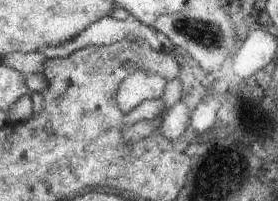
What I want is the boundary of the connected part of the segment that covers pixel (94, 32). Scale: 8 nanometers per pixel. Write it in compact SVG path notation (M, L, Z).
M111 16L103 17L103 19L98 19L89 27L86 27L83 31L81 31L81 33L79 33L79 35L77 35L77 37L75 37L75 39L69 39L69 41L66 41L65 43L57 45L57 47L43 47L40 51L47 58L64 58L69 57L69 55L73 55L73 53L75 53L75 51L79 51L79 49L93 46L108 46L116 41L123 41L124 39L147 43L147 45L151 45L151 49L155 49L157 53L167 53L167 55L171 55L171 57L173 57L173 59L177 59L182 66L191 65L191 57L189 57L189 53L187 53L187 51L183 51L183 49L175 47L175 45L171 43L171 40L167 39L161 31L155 31L155 29L147 27L147 25L141 23L133 16L130 16L126 20L116 20Z

